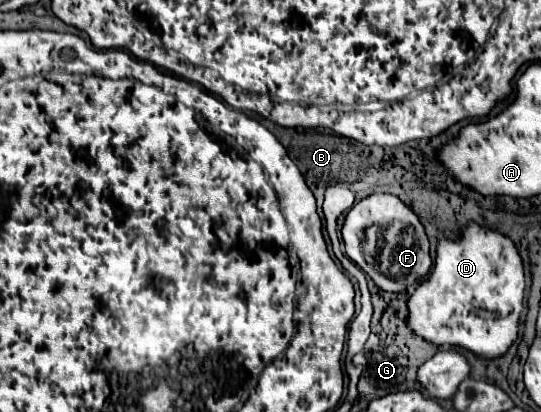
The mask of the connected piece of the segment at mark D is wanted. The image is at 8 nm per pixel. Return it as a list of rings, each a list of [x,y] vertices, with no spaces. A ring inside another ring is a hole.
[[[468,223],[460,231],[458,241],[440,239],[436,245],[434,269],[418,283],[408,297],[408,325],[416,337],[436,345],[438,349],[466,349],[482,359],[502,357],[518,339],[518,325],[524,313],[524,263],[516,243],[496,229]]]

